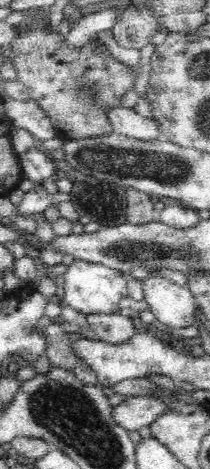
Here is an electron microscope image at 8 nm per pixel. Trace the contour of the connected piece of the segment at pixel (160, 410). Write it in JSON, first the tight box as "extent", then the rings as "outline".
{"extent":[114,394,170,431],"outline":[[[153,394],[128,397],[114,407],[114,420],[128,431],[135,431],[152,425],[158,417],[166,415],[170,406]]]}

